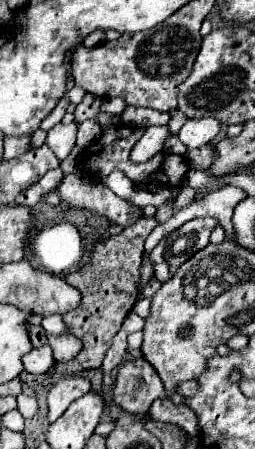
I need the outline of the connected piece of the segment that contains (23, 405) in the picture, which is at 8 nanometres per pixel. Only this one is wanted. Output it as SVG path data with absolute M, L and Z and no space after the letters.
M24 393L18 395L18 411L25 419L32 418L38 411L38 403L34 397L28 397Z

